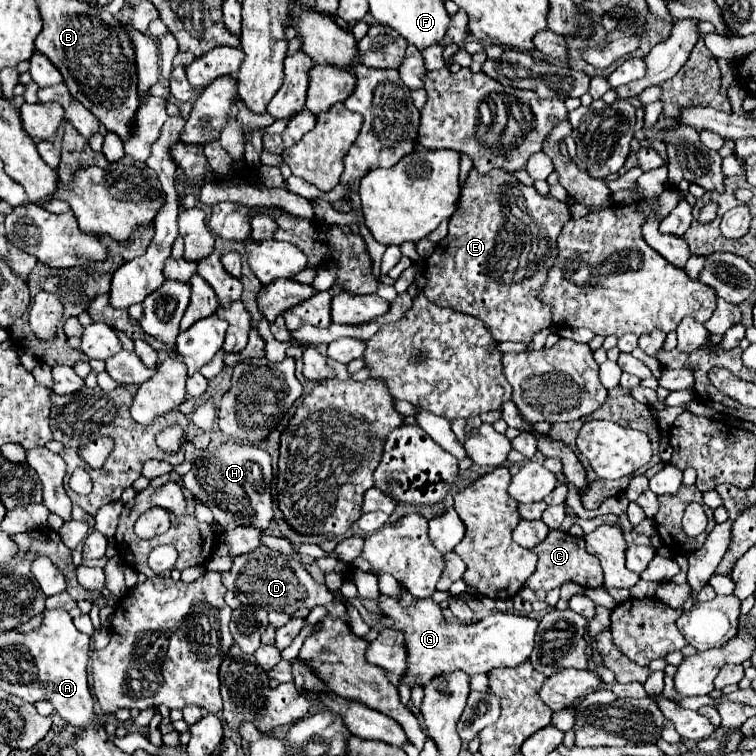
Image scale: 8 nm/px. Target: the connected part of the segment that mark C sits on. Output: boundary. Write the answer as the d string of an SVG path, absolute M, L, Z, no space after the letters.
M550 531L550 535L538 545L532 549L536 555L538 555L538 565L536 565L536 571L534 575L526 581L526 587L530 587L532 591L538 591L538 589L544 589L544 591L550 591L554 587L560 587L562 583L566 581L574 581L582 587L600 587L604 583L602 579L602 567L600 567L600 561L590 555L586 551L586 541L584 537L574 537L566 531Z

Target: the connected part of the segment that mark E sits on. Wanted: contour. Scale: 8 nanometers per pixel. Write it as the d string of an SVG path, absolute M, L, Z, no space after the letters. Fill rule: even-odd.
M472 167L462 187L458 211L450 219L450 233L426 261L424 295L438 307L450 307L482 319L498 341L530 345L538 331L552 325L552 307L538 299L538 291L558 257L558 235L566 221L570 221L570 213L564 201L538 195L534 187L522 185L506 169L492 169L486 175L478 175Z

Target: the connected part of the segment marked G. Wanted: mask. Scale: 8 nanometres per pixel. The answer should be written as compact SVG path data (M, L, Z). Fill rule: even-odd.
M380 597L380 607L386 613L384 623L378 623L374 629L394 627L406 633L406 649L408 649L408 671L406 683L412 687L420 683L422 687L434 677L442 673L450 673L456 669L466 671L470 677L476 673L488 673L496 667L516 667L526 661L534 649L534 635L538 629L538 621L526 615L516 613L500 613L494 611L488 617L464 625L464 623L446 623L442 617L442 609L432 599L420 599L414 607L400 607L398 597Z

